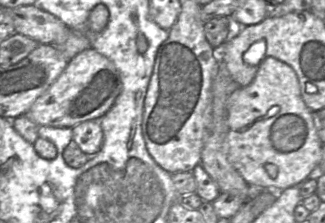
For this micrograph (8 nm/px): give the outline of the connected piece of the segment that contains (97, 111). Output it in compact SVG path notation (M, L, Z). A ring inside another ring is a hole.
M90 47L72 58L61 75L32 104L26 115L38 126L69 127L101 119L120 94L122 83L115 65Z

